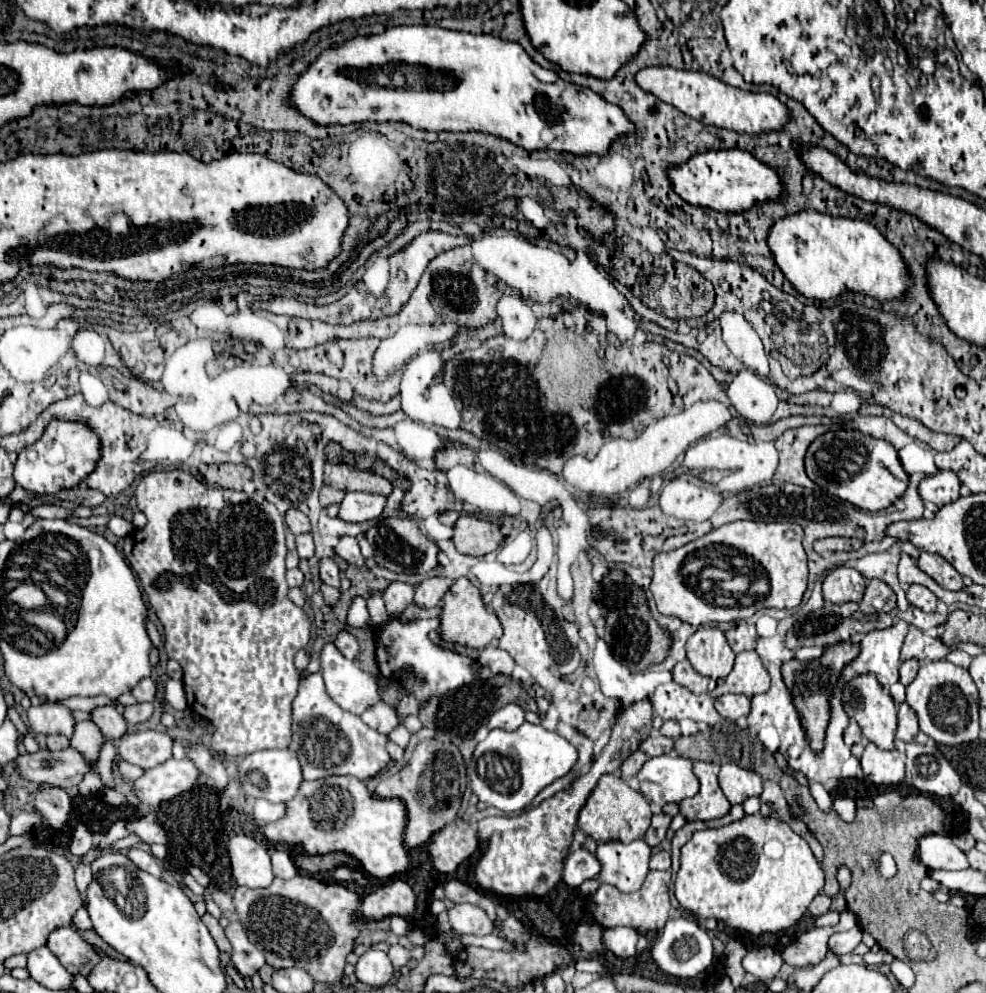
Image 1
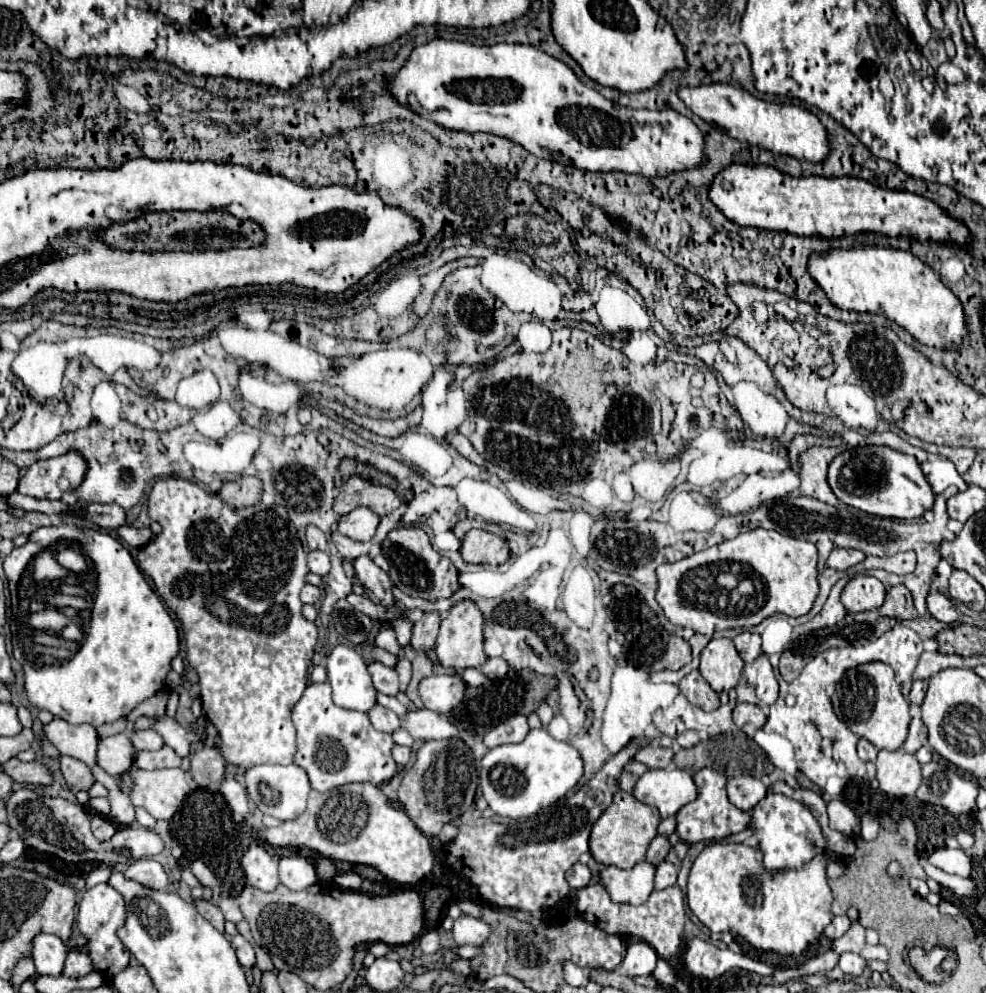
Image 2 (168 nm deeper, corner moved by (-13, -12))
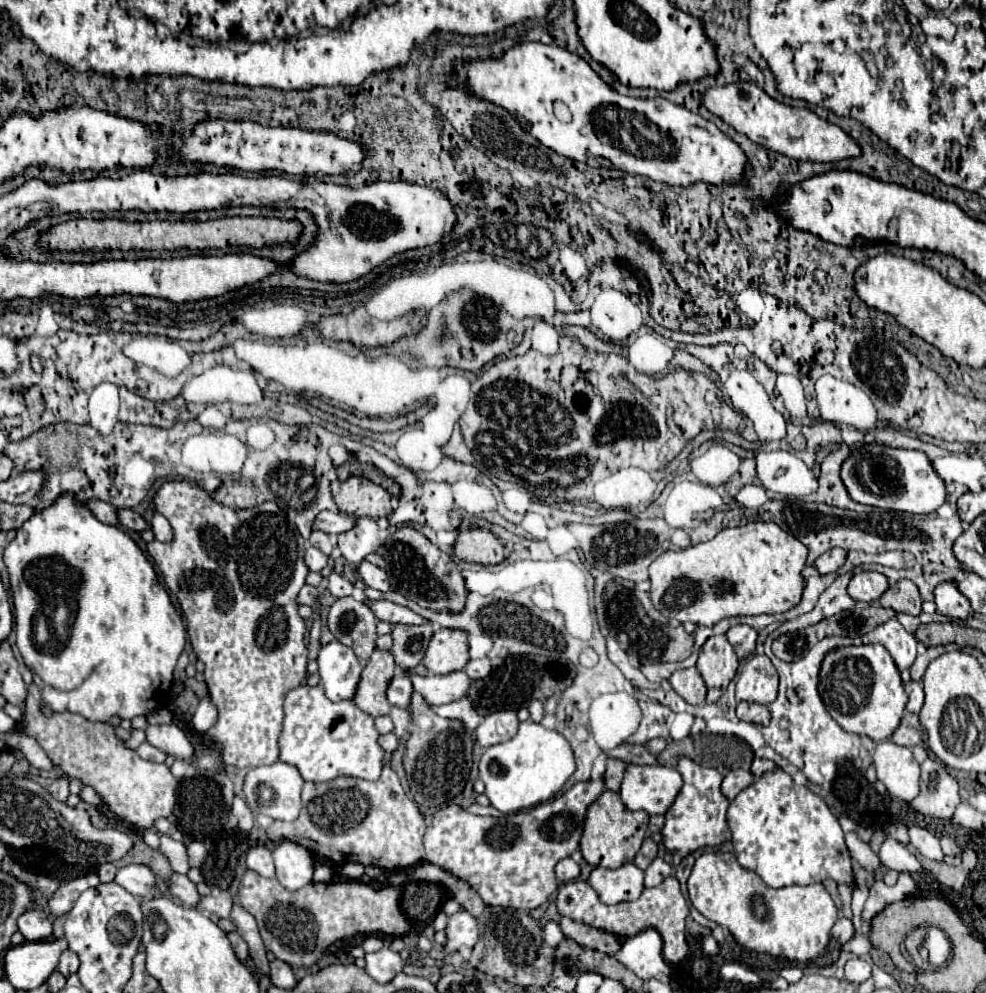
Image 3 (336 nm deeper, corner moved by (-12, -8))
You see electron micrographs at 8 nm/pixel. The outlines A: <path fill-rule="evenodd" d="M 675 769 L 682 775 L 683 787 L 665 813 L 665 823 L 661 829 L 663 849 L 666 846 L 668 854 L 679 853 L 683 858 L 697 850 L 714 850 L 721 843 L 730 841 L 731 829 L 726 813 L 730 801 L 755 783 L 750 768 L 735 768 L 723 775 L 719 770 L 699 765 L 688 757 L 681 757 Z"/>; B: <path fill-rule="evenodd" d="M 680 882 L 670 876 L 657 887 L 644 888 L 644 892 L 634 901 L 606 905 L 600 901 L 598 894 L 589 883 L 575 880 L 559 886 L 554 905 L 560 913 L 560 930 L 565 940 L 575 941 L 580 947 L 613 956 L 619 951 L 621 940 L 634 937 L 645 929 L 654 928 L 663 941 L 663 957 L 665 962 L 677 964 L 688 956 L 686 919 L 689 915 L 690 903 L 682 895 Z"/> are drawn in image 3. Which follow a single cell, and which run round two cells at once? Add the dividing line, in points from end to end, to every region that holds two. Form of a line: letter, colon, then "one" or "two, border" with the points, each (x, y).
A: two, border (724, 775), (721, 780), (720, 791), (730, 800)
B: two, border (561, 916), (569, 916), (587, 925), (607, 930), (620, 940)

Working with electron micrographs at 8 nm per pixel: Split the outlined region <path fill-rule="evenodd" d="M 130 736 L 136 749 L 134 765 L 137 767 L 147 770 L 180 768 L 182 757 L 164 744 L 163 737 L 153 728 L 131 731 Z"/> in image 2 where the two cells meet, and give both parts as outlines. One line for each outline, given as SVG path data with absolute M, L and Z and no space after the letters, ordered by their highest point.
M153 728L142 731L131 731L131 741L136 751L156 751L164 747L164 740Z
M167 744L156 751L136 751L134 765L141 769L158 770L166 768L180 768L182 757L176 755L175 751Z

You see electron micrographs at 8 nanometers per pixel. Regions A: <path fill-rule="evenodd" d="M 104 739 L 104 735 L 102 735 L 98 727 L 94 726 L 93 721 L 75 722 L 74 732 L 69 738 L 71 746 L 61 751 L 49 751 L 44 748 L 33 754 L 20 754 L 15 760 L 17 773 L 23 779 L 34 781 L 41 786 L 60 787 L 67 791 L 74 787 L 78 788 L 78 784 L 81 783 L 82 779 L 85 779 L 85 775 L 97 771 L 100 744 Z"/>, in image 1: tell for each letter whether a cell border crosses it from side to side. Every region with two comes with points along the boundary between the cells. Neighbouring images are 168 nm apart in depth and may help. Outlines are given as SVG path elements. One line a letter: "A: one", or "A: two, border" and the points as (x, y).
A: two, border (70, 746), (73, 746), (96, 763)

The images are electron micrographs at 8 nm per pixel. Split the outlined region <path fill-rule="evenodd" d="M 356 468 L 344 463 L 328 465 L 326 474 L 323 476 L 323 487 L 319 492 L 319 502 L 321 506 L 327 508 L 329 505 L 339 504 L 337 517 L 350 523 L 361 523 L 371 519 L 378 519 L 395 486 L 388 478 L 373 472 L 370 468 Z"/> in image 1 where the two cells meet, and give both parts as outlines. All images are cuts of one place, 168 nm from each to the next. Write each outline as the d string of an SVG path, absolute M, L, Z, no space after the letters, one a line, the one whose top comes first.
M344 463L328 465L323 476L323 487L319 492L321 506L342 503L344 497L351 492L375 493L388 496L395 486L388 478L373 472L370 468L356 468Z
M351 492L339 503L337 517L350 523L378 519L388 503L388 497L375 493Z

